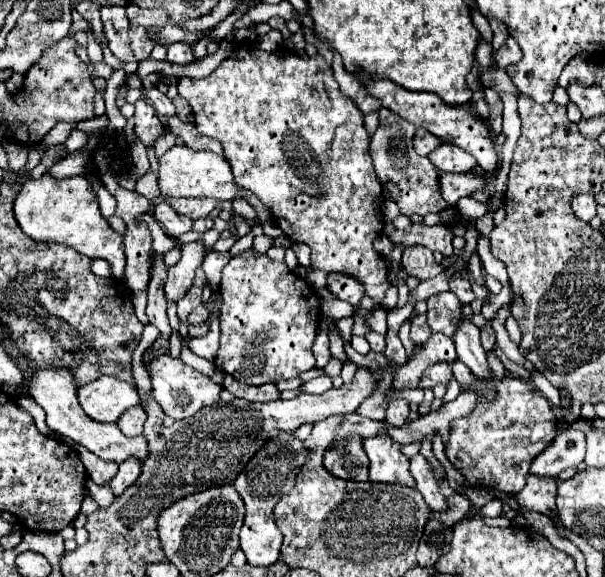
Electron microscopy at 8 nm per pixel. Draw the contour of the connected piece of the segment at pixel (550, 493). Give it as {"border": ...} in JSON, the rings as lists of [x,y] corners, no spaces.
{"border":[[[528,474],[526,476],[526,486],[514,496],[516,504],[520,506],[518,516],[512,520],[514,526],[522,524],[522,510],[534,510],[534,512],[542,512],[550,518],[554,518],[556,512],[556,484],[550,478],[538,478]]]}

